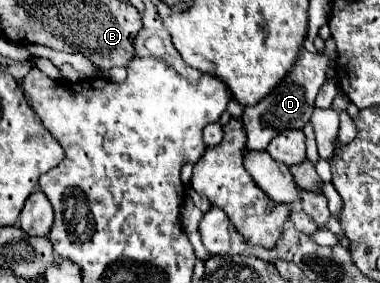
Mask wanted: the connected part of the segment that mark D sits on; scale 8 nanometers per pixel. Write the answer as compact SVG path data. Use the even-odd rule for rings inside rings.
M301 51L299 61L291 67L291 71L283 77L283 81L257 105L245 107L243 111L243 123L247 129L247 149L265 149L269 141L281 131L277 127L297 127L303 129L305 123L309 123L313 107L315 107L315 95L319 87L325 83L325 69L331 63L325 55L313 55L309 51Z

